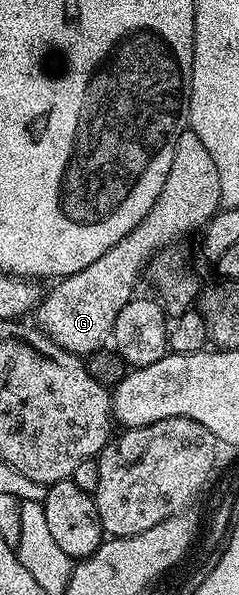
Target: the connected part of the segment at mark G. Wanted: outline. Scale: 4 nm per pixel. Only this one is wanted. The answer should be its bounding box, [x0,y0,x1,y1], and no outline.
[34,128,220,356]

